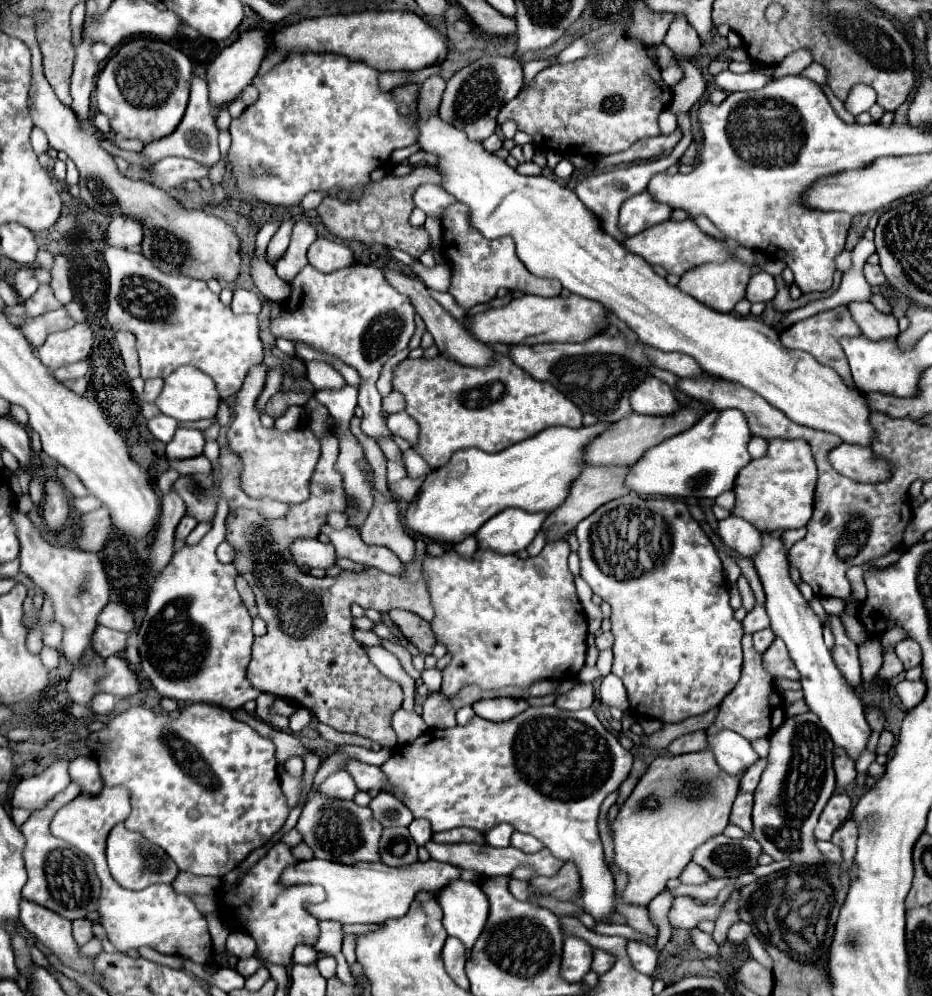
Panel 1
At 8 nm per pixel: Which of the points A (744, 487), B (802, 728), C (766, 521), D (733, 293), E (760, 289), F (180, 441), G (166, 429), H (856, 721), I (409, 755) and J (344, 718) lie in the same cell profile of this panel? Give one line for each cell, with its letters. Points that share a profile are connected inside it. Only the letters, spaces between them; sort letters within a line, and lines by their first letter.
A C
B
D
E
F
G
H
I
J

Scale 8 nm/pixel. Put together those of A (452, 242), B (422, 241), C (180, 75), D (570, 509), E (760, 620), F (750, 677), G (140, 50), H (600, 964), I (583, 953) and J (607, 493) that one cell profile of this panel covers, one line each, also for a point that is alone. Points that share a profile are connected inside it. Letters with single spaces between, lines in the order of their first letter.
A
B
C G
D J
E
F
H
I

